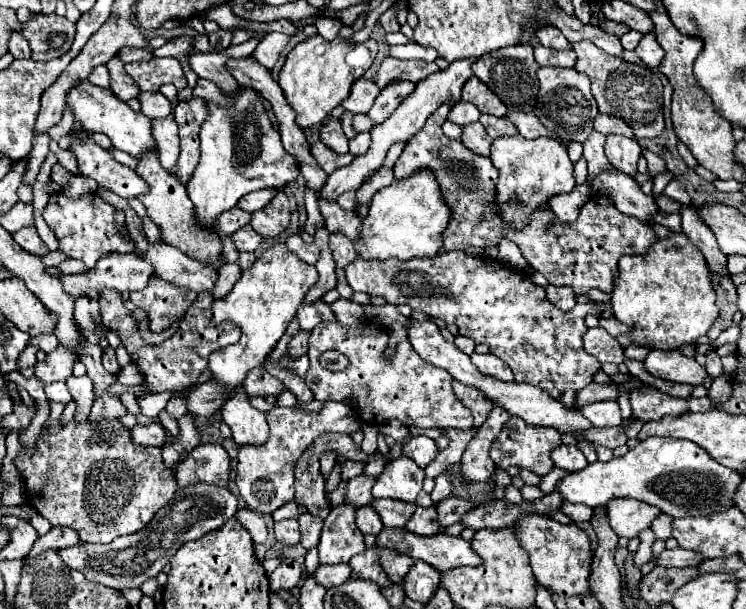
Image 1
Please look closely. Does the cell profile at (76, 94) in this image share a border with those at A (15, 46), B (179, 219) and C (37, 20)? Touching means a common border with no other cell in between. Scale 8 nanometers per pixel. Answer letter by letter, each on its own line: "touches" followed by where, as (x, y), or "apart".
A: apart
B: touches (144, 152)
C: apart

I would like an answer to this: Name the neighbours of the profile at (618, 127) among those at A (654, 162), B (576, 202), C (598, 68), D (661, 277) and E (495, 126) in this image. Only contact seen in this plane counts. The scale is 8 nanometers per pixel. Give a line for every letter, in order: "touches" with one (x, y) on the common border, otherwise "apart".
A: apart
B: apart
C: touches (621, 119)
D: apart
E: apart

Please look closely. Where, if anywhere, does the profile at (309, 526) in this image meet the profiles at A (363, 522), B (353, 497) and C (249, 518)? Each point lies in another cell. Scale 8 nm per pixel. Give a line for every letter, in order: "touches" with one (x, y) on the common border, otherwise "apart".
A: apart
B: apart
C: apart

